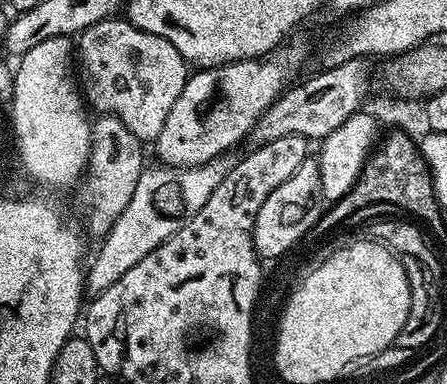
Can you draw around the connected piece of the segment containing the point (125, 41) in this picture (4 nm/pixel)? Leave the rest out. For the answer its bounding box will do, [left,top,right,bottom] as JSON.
[78,18,189,141]

